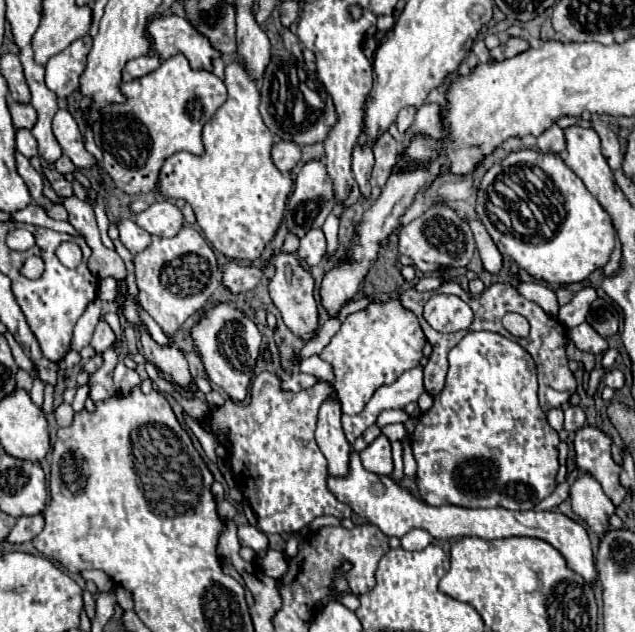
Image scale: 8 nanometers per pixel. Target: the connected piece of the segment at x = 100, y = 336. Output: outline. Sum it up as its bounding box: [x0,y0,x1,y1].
[91,320,115,354]

